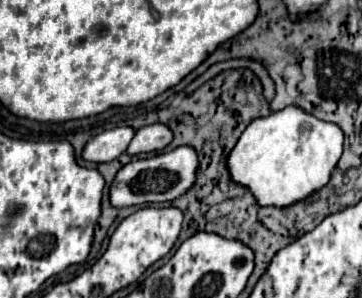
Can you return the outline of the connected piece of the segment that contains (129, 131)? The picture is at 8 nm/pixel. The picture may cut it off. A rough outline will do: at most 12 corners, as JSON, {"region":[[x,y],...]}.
{"region":[[115,127],[95,135],[83,151],[91,163],[123,155],[133,127]]}

